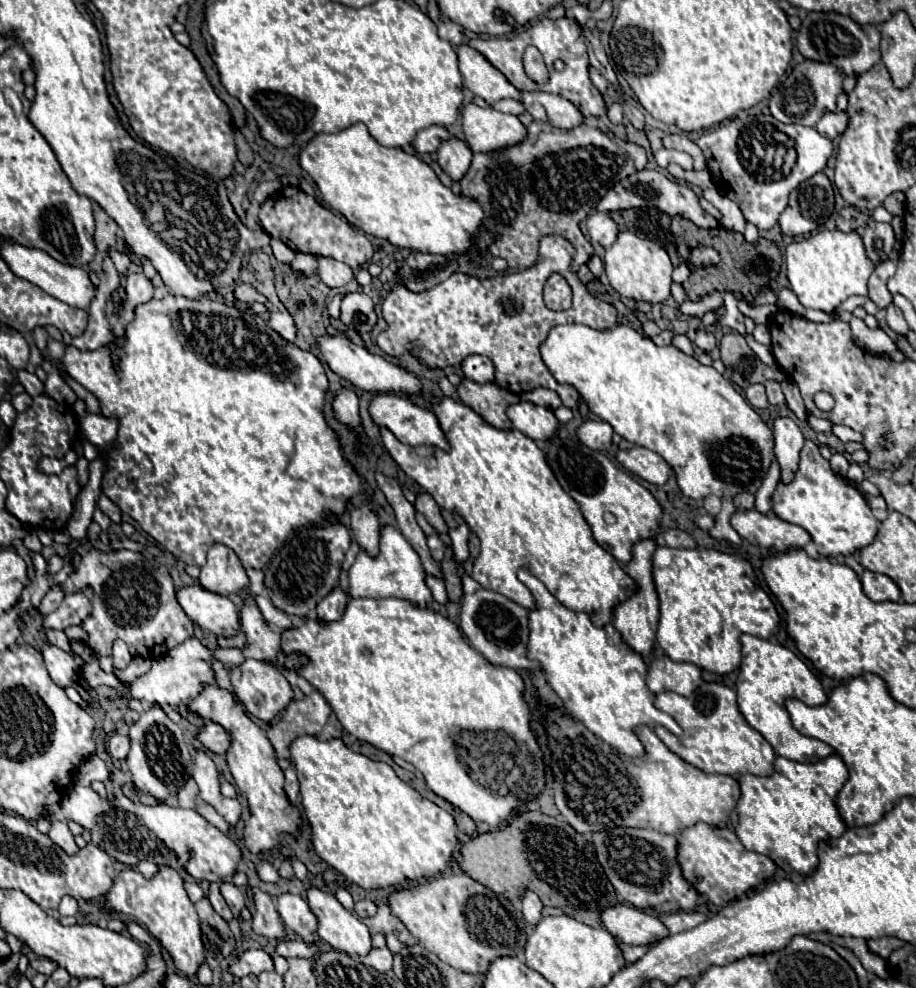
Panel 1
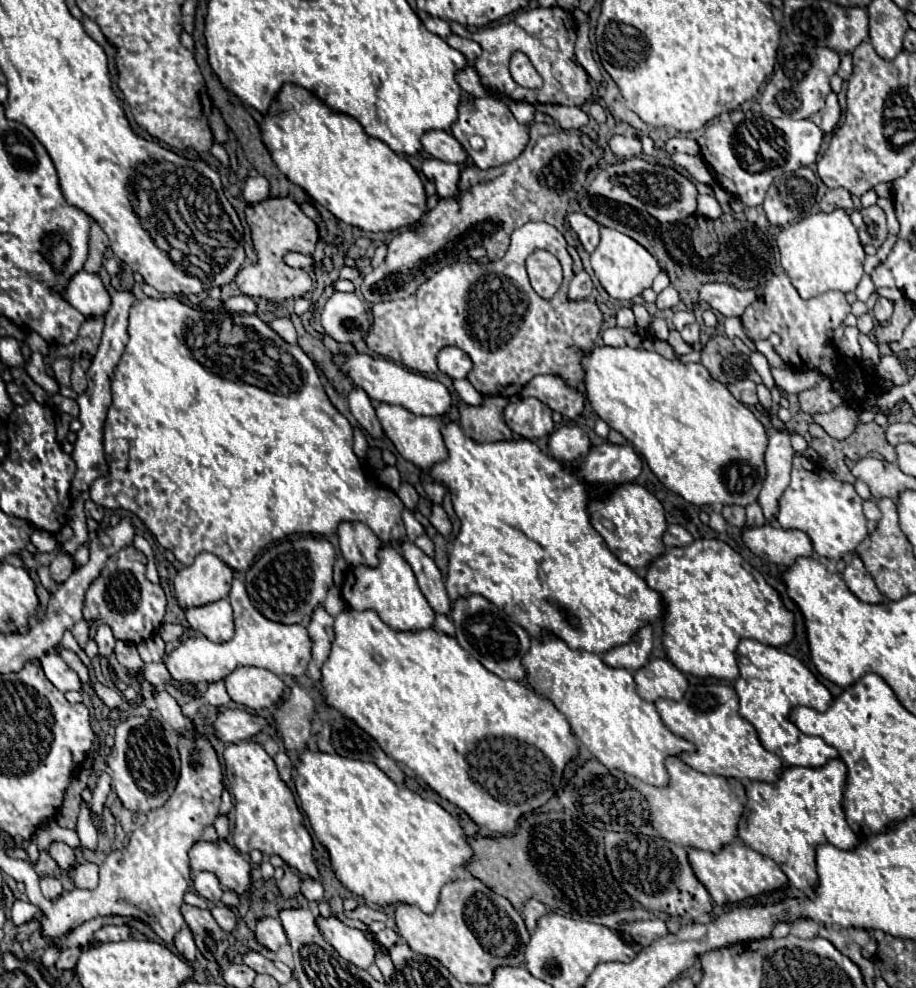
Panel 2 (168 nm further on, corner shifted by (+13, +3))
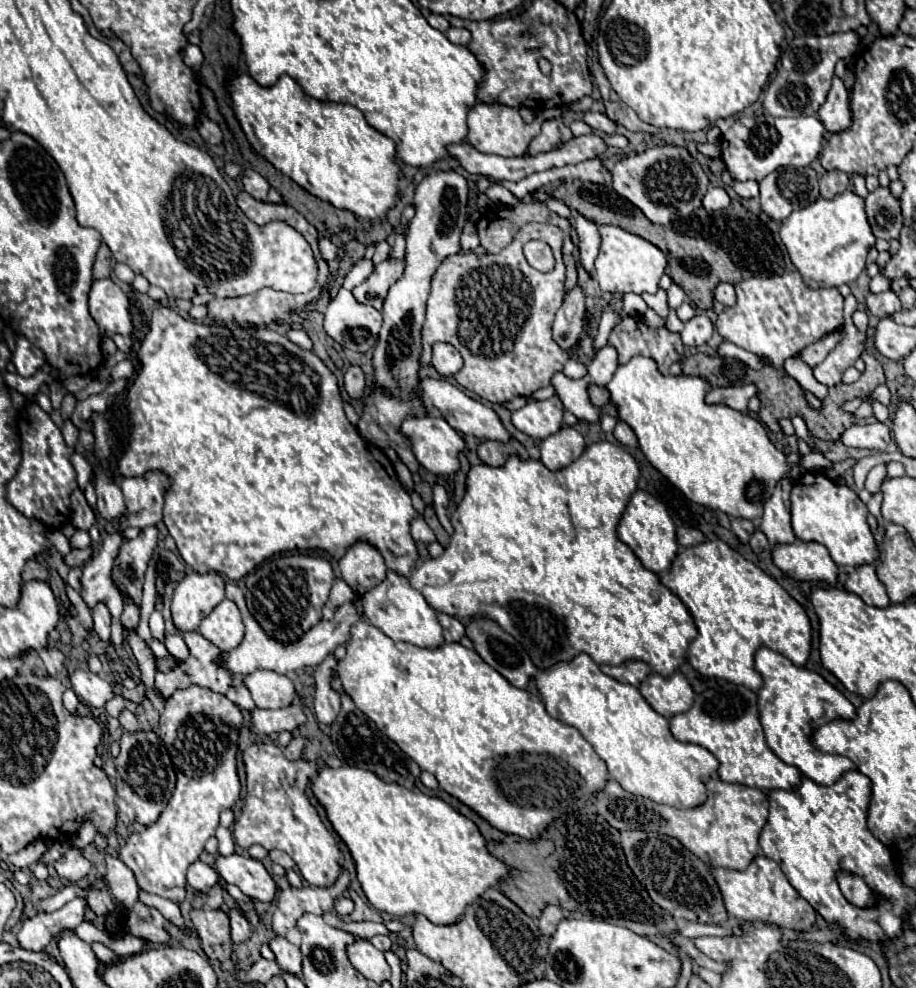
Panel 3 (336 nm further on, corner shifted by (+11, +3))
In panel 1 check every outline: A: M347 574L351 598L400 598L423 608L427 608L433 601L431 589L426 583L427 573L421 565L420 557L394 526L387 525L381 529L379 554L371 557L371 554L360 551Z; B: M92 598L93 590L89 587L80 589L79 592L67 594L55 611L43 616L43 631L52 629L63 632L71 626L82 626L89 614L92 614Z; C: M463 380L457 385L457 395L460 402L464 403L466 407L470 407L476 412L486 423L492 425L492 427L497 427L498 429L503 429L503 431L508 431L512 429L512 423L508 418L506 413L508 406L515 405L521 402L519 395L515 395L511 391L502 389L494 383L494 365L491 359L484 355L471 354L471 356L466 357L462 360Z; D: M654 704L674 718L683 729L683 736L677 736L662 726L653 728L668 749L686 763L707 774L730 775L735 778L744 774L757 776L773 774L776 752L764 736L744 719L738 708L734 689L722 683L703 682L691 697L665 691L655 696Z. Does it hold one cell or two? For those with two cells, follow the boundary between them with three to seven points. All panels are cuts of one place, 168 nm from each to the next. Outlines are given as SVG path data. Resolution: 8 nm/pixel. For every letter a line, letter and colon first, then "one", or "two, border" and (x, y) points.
A: one
B: one
C: two, border (463, 378), (468, 378), (475, 382), (492, 382)
D: one

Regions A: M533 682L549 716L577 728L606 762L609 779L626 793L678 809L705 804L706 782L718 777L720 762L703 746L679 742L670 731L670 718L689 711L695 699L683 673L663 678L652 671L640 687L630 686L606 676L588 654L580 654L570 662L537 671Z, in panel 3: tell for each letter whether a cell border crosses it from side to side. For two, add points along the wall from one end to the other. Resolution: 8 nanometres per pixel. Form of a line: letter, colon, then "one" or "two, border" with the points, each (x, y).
A: two, border (638, 687), (637, 689), (642, 697), (658, 713), (669, 719)

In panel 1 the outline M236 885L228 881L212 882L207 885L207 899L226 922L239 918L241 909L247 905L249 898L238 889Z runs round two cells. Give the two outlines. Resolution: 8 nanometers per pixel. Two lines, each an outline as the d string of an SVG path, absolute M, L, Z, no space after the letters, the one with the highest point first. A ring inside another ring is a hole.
M228 881L221 882L220 893L224 900L226 900L227 905L229 905L230 910L235 915L235 918L239 918L241 909L247 905L249 898L242 893L239 887L232 885Z
M212 882L207 885L207 899L209 899L214 911L216 911L220 917L226 920L226 922L232 921L235 918L235 915L230 910L224 897L222 897L219 884L219 882Z

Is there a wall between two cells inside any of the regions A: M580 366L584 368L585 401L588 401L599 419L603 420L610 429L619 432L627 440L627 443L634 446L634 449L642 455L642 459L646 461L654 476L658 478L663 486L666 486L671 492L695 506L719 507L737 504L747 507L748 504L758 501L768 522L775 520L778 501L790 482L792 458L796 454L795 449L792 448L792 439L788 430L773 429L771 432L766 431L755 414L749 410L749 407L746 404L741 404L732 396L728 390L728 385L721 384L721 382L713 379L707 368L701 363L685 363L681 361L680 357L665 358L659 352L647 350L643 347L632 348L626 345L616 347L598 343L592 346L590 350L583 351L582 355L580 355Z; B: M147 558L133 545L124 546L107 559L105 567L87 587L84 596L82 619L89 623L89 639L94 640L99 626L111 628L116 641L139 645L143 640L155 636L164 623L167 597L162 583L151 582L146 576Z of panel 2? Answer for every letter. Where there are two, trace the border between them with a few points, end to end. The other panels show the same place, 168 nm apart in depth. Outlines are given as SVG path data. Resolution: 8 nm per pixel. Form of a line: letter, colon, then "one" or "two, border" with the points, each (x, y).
A: two, border (769, 432), (763, 454), (765, 474), (757, 494), (758, 500)
B: one

